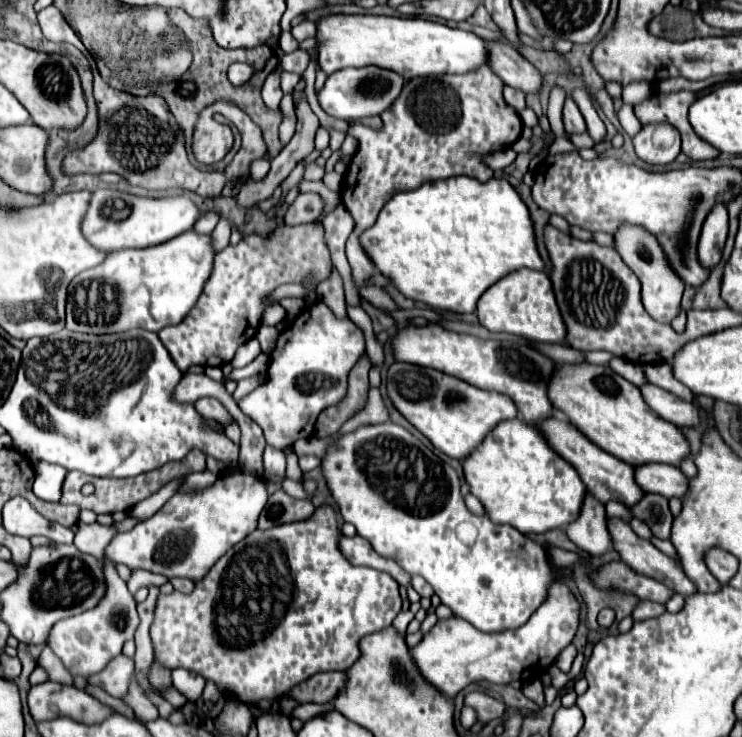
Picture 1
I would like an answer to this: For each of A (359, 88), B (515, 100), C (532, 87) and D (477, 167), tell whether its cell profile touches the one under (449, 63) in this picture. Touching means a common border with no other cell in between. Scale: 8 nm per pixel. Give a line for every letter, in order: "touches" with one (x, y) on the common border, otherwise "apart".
A: touches (369, 65)
B: apart
C: touches (488, 52)
D: touches (448, 73)

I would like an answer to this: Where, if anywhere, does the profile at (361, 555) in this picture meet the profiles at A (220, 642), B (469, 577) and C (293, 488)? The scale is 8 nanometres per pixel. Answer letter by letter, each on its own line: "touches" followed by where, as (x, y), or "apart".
A: touches (363, 565)
B: touches (383, 555)
C: apart

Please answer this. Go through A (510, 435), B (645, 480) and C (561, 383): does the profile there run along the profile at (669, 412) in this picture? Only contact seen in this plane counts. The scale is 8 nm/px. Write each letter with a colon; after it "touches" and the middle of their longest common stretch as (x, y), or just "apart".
A: apart
B: apart
C: touches (656, 412)

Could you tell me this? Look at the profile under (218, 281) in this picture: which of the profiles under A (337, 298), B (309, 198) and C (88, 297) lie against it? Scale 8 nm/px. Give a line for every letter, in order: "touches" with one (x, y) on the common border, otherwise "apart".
A: touches (326, 279)
B: touches (299, 223)
C: touches (198, 298)

